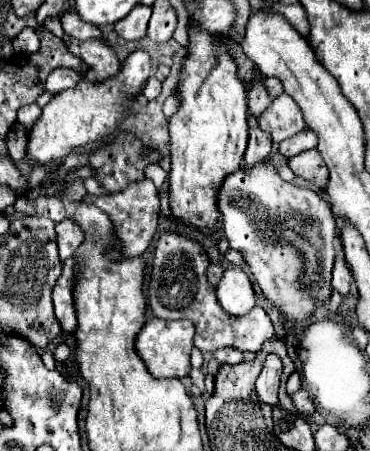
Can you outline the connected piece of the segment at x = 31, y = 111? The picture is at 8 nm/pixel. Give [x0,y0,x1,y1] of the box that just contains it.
[17,104,42,132]

